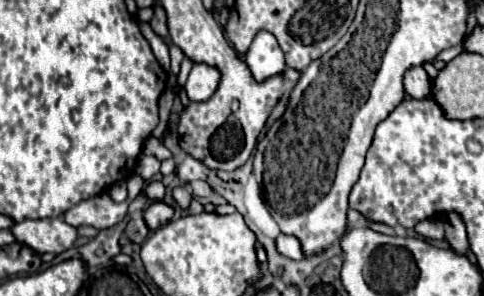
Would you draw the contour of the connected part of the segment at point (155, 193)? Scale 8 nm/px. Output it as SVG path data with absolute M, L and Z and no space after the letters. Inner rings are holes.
M151 181L151 183L147 183L147 185L141 189L141 193L143 193L147 199L151 199L151 201L161 201L163 195L165 195L165 187L163 187L161 181Z

